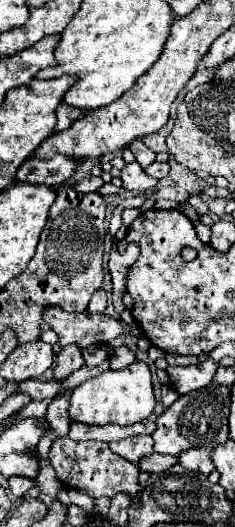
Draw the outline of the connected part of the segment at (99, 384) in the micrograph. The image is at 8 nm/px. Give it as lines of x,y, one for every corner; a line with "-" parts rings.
136,360
124,370
106,370
96,378
86,380
78,388
74,388
70,398
70,418
84,424
118,424
132,426
136,422
146,420
154,410
154,392
152,392
152,376
144,362

